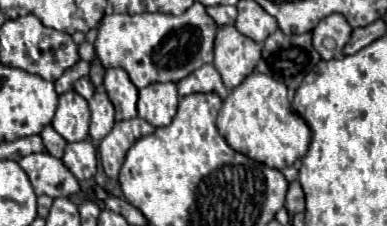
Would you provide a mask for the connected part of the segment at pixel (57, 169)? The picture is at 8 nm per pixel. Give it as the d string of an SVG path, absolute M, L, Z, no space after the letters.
M48 152L24 156L18 164L30 178L30 184L38 196L46 194L50 198L58 198L72 196L80 190L80 184L72 172Z

